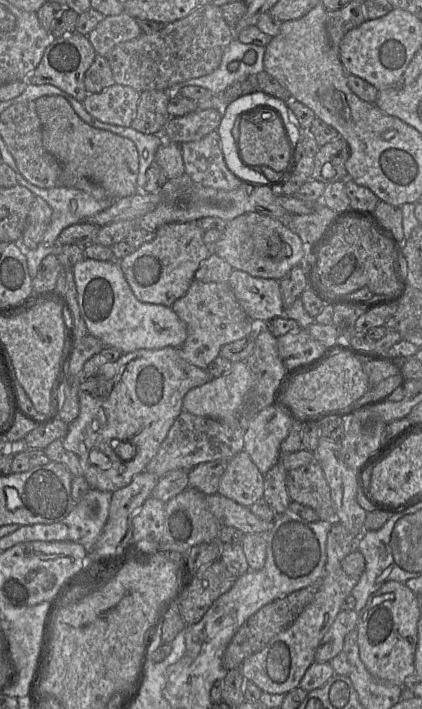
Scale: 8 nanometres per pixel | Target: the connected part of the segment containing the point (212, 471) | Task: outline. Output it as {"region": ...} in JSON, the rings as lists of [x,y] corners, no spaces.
{"region":[[[218,459],[201,463],[189,471],[188,487],[205,495],[218,493],[220,479],[227,469],[230,459]]]}

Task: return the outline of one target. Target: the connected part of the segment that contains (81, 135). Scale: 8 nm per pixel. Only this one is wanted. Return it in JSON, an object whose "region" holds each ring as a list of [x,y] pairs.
{"region":[[[61,96],[39,97],[35,108],[41,123],[43,146],[64,169],[100,185],[116,199],[137,192],[138,151],[131,140],[86,124]]]}

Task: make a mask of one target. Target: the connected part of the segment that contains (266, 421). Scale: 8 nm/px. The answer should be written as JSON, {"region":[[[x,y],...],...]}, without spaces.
{"region":[[[272,404],[251,420],[244,435],[243,451],[263,475],[280,460],[280,445],[291,425],[289,417]]]}

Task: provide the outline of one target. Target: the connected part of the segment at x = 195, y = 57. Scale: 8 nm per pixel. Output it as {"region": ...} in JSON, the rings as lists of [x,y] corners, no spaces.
{"region":[[[200,3],[186,17],[166,24],[161,30],[116,45],[105,57],[116,84],[129,86],[139,93],[148,90],[167,91],[171,86],[191,78],[208,75],[218,68],[225,48],[237,38],[222,17],[220,7]]]}

